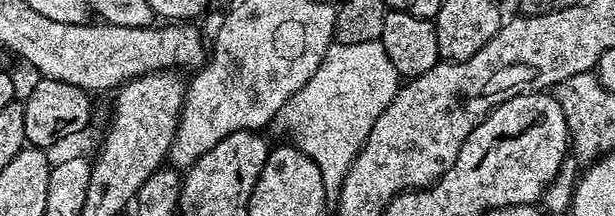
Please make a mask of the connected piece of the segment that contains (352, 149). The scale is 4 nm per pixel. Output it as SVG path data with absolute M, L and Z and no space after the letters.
M379 40L354 42L353 44L333 43L322 58L322 66L278 110L270 125L271 131L289 132L291 143L301 148L322 170L322 182L329 197L339 197L340 187L362 150L378 114L390 106L396 92L402 86L400 72L390 62L390 54Z

